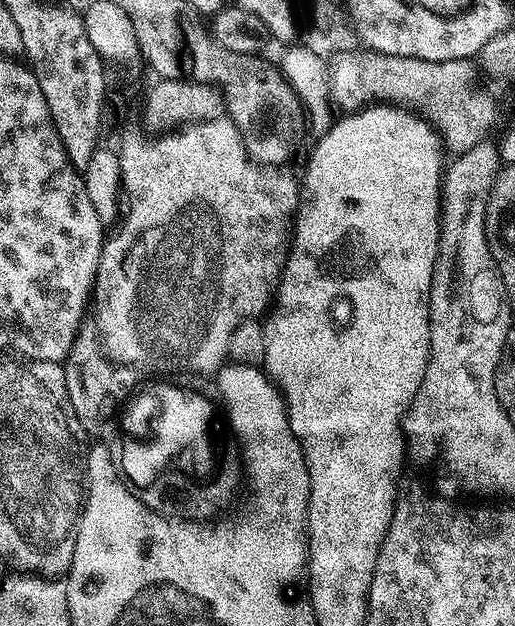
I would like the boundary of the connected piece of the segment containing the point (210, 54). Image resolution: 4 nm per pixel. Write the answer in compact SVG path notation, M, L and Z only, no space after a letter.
M190 21L187 25L188 29L186 33L189 34L190 41L188 43L187 48L193 54L195 60L195 72L192 75L193 81L195 82L209 82L211 84L219 84L222 87L224 97L226 100L226 114L228 115L231 122L236 124L236 128L242 134L242 141L246 144L246 152L250 155L251 158L254 159L255 162L259 164L286 164L286 161L290 158L290 153L294 150L294 145L298 142L298 137L303 136L304 134L304 111L303 107L295 95L292 87L290 87L289 83L286 81L284 75L282 75L281 69L277 65L269 66L266 62L258 62L256 64L250 62L246 66L247 59L243 57L243 55L239 53L229 53L226 50L222 49L211 37L210 32L202 25L202 27L197 26L197 21Z

